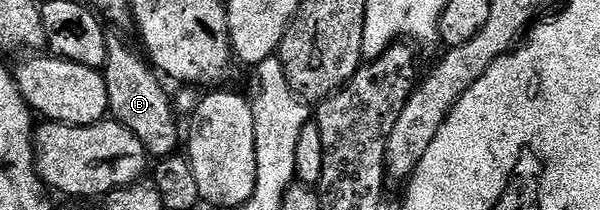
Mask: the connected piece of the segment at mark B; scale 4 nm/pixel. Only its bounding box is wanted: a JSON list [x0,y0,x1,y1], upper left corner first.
[103,36,183,158]

